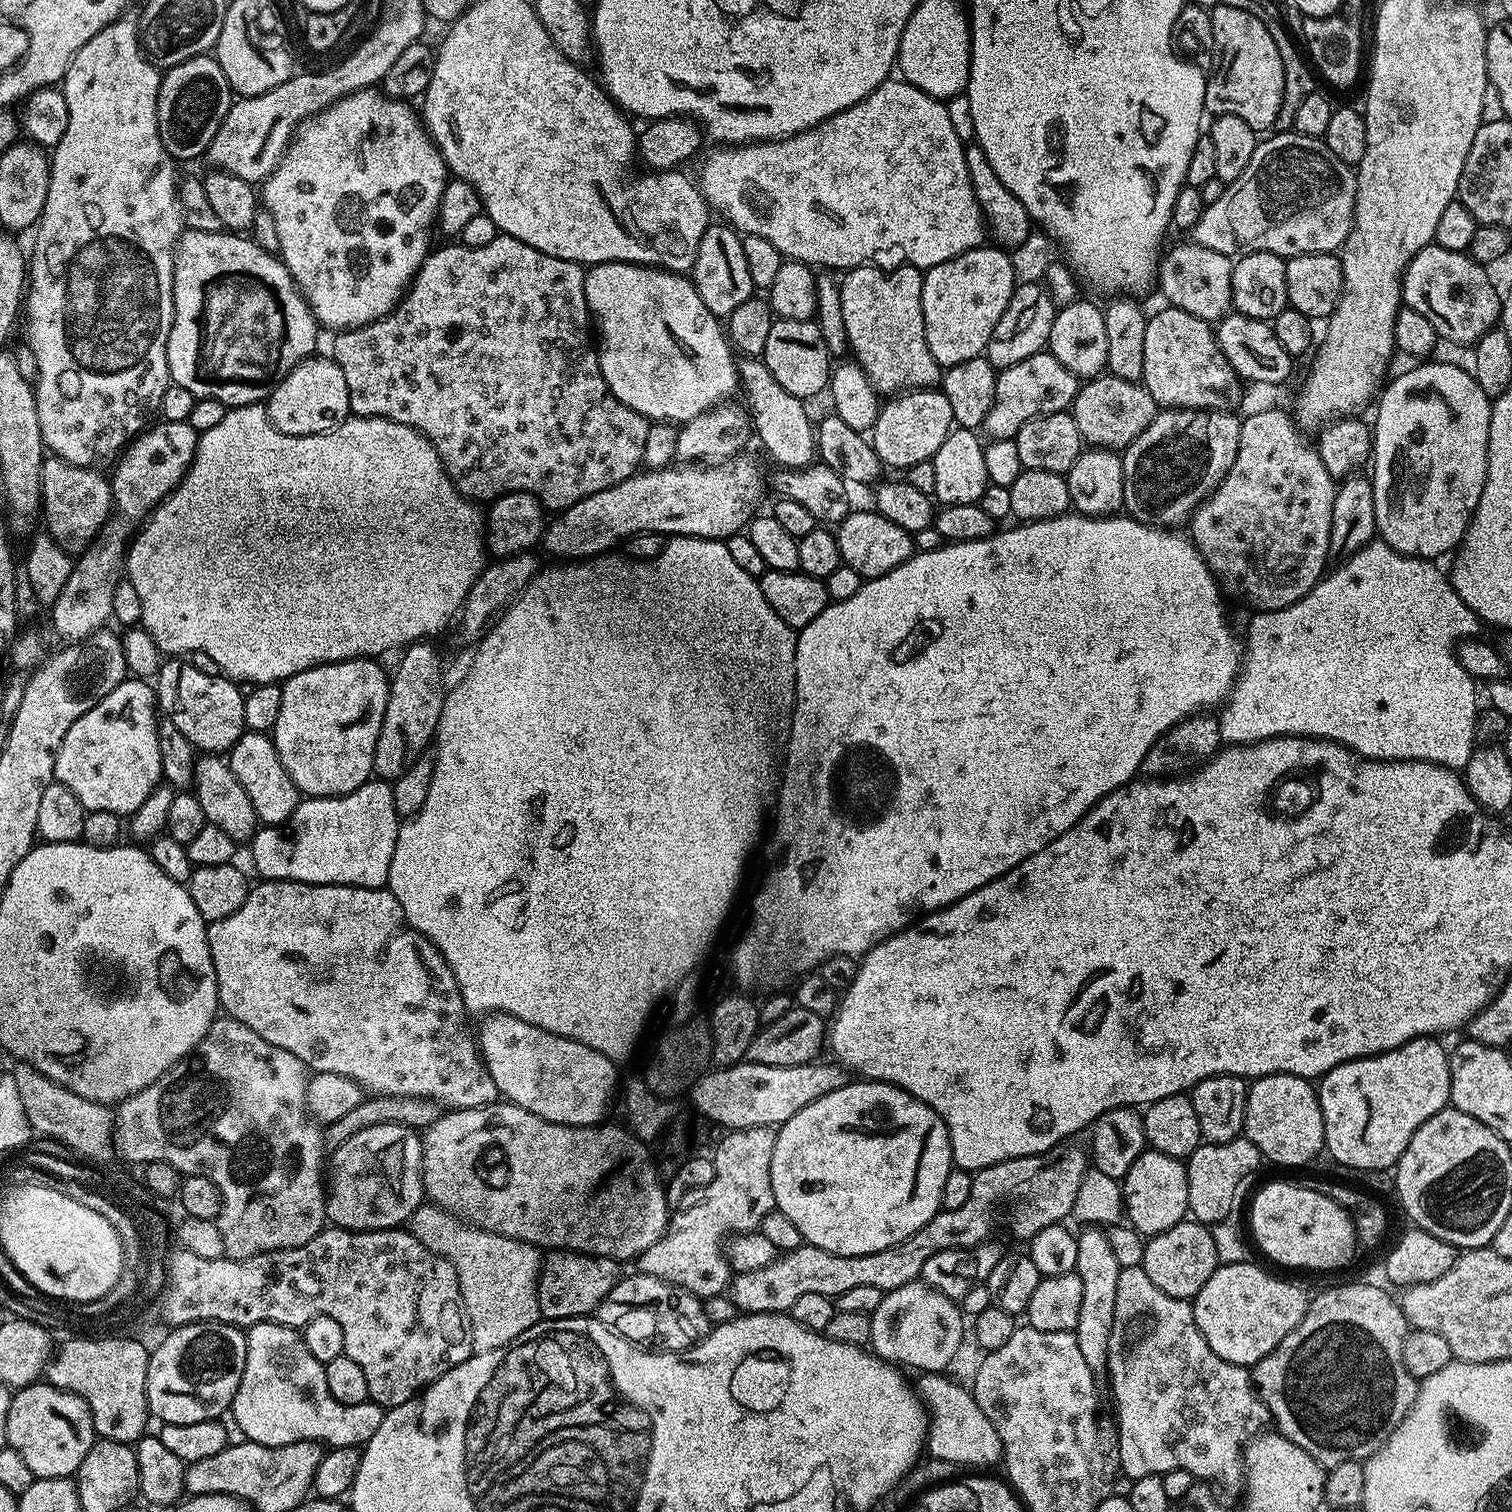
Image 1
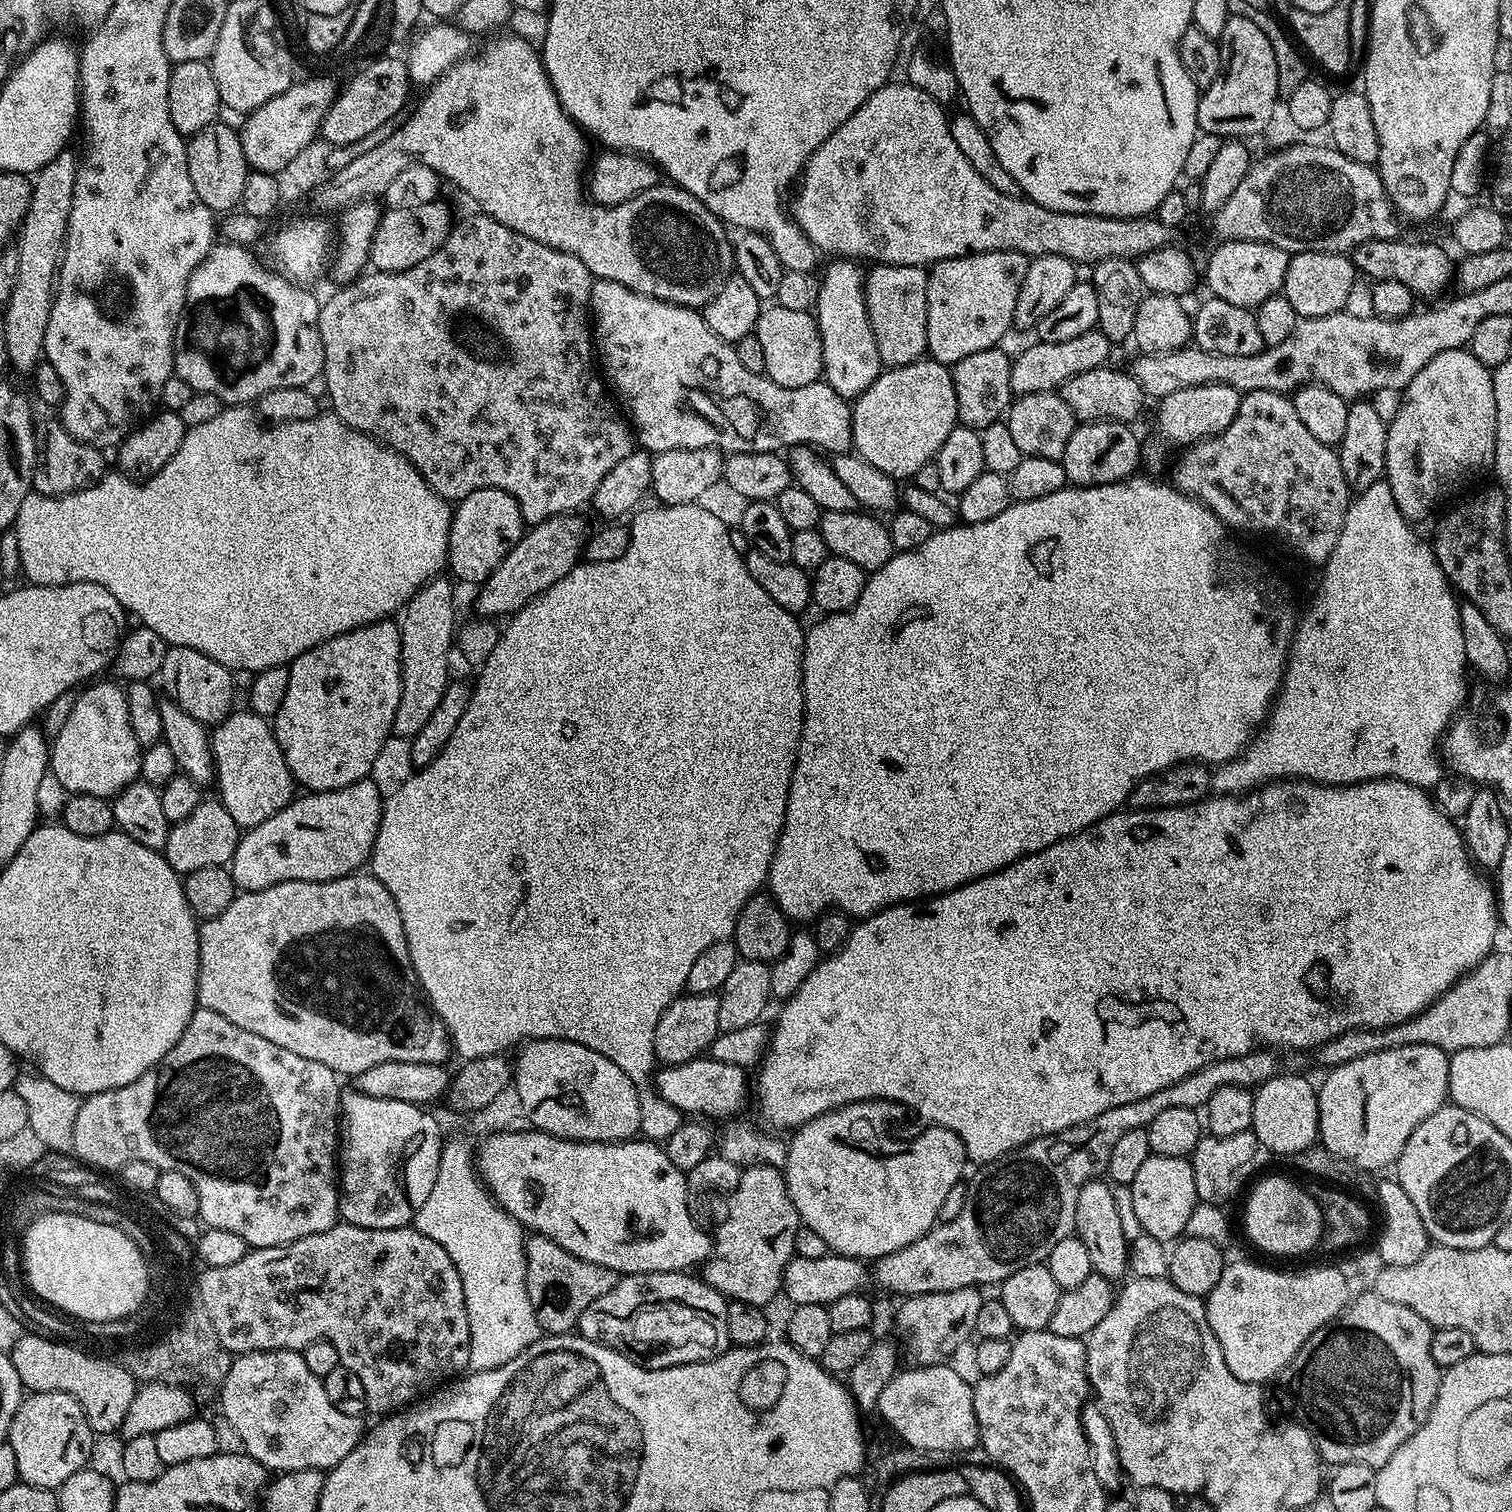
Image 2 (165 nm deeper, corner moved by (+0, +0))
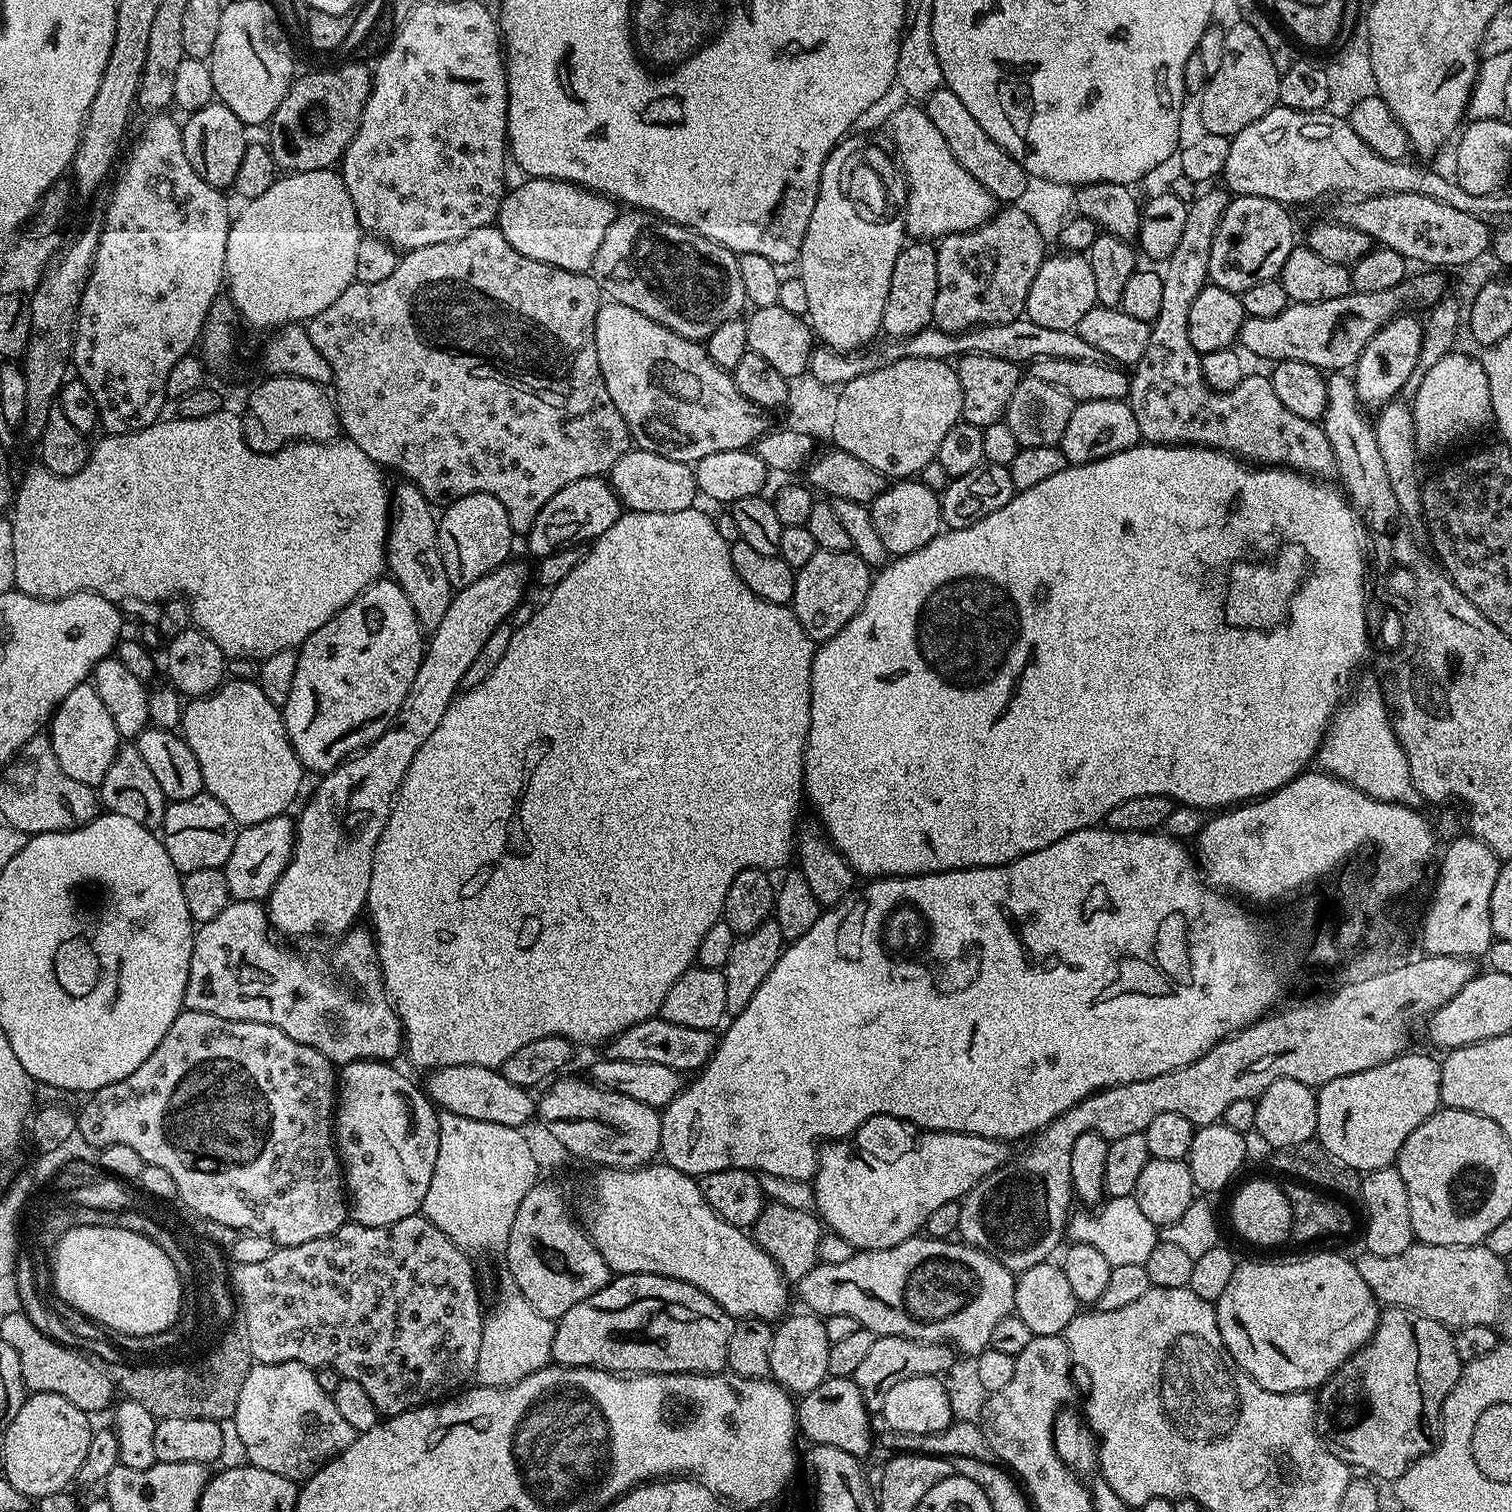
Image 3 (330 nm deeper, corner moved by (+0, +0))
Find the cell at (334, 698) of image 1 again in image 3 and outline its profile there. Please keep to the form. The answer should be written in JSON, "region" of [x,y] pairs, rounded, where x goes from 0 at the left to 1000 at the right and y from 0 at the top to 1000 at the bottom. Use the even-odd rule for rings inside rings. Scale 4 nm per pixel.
{"region":[[[251,382],[247,384],[243,389],[237,392],[229,401],[222,405],[215,413],[210,415],[210,417],[208,417],[208,419],[203,421],[196,431],[197,443],[194,443],[194,454],[192,456],[192,462],[189,462],[189,464],[187,467],[187,470],[189,485],[197,499],[199,505],[204,511],[216,512],[220,511],[224,505],[228,505],[228,503],[248,491],[250,487],[253,487],[254,483],[262,476],[263,470],[271,456],[271,451],[274,451],[274,446],[276,446],[276,440],[280,437],[281,428],[282,419],[278,415],[276,409],[274,406],[274,401],[271,401],[271,396],[269,396],[266,388],[263,388],[262,384],[259,382]]]}

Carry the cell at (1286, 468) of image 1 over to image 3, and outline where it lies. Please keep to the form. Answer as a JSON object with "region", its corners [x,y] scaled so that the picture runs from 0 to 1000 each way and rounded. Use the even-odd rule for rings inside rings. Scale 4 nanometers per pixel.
{"region":[[[809,124],[801,124],[796,126],[800,127],[794,126],[786,136],[782,157],[769,177],[769,205],[766,205],[766,210],[761,212],[758,232],[750,242],[746,252],[745,264],[747,271],[750,271],[755,292],[761,294],[792,294],[793,296],[805,296],[807,299],[812,299],[831,308],[854,310],[855,312],[861,312],[868,316],[880,315],[884,312],[884,304],[882,298],[880,298],[880,290],[877,290],[875,282],[871,278],[854,273],[845,264],[845,261],[843,261],[843,255],[838,248],[823,248],[823,251],[813,259],[804,259],[795,250],[794,233],[791,233],[787,226],[787,202],[790,202],[790,197],[792,197],[800,187],[800,163],[813,132]]]}

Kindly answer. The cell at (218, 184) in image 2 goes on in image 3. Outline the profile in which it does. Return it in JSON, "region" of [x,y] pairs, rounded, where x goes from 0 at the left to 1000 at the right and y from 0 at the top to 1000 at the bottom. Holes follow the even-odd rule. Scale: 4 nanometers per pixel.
{"region":[[[141,67],[134,70],[134,73],[126,75],[121,80],[122,99],[123,104],[126,104],[126,110],[139,123],[146,126],[153,124],[155,118],[157,115],[157,110],[160,107],[160,102],[163,102],[165,91],[163,88],[163,83],[159,80],[157,75],[149,69]]]}

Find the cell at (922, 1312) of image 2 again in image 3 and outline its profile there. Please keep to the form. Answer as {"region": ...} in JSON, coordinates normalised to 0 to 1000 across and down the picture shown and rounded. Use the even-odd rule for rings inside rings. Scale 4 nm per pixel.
{"region":[[[580,884],[577,892],[569,901],[565,911],[575,935],[581,935],[586,921],[594,914],[605,910],[622,910],[627,909],[631,900],[631,894],[626,889],[612,889],[600,886],[598,884]]]}

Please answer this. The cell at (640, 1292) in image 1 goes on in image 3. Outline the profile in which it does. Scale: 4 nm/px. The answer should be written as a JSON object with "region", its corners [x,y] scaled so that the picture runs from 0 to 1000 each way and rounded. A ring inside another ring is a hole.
{"region":[[[423,841],[403,846],[402,850],[396,853],[396,856],[390,856],[390,858],[382,861],[382,864],[377,864],[367,875],[364,899],[375,905],[397,905],[408,909],[458,907],[464,910],[481,905],[485,873],[464,853],[450,847]]]}

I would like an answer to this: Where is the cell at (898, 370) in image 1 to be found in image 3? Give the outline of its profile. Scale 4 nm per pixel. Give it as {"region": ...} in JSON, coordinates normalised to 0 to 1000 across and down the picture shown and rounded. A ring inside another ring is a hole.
{"region":[[[614,160],[601,161],[591,173],[591,181],[589,181],[589,194],[586,194],[586,202],[582,216],[584,222],[593,226],[607,221],[616,214],[618,197],[620,195],[620,171],[618,163]]]}

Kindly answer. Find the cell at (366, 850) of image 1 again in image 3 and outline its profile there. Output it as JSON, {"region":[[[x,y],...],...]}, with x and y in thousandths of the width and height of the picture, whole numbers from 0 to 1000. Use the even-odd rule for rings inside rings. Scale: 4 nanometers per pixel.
{"region":[[[188,538],[176,541],[176,544],[171,544],[159,547],[156,551],[155,562],[152,562],[151,571],[148,572],[149,583],[153,595],[174,596],[180,591],[180,587],[193,569],[193,560],[196,558],[196,546],[194,540]]]}

